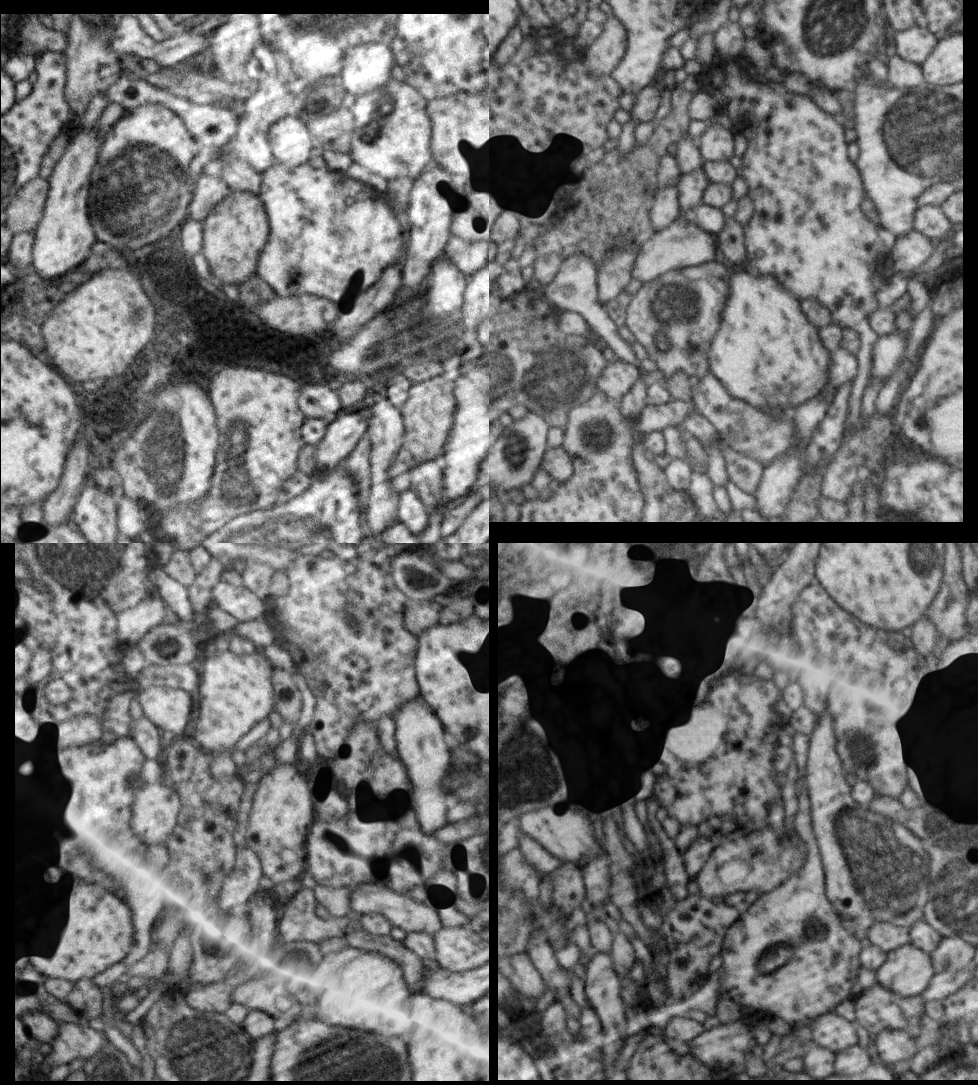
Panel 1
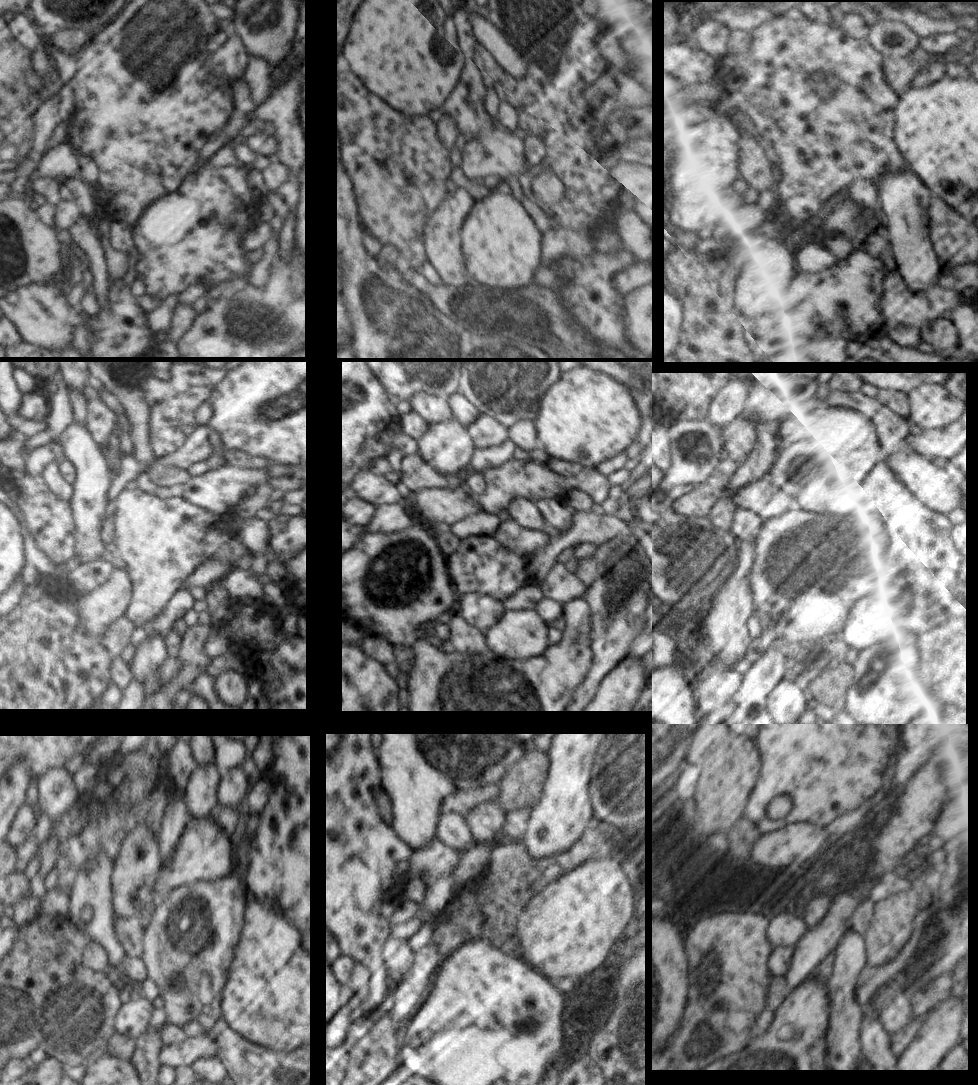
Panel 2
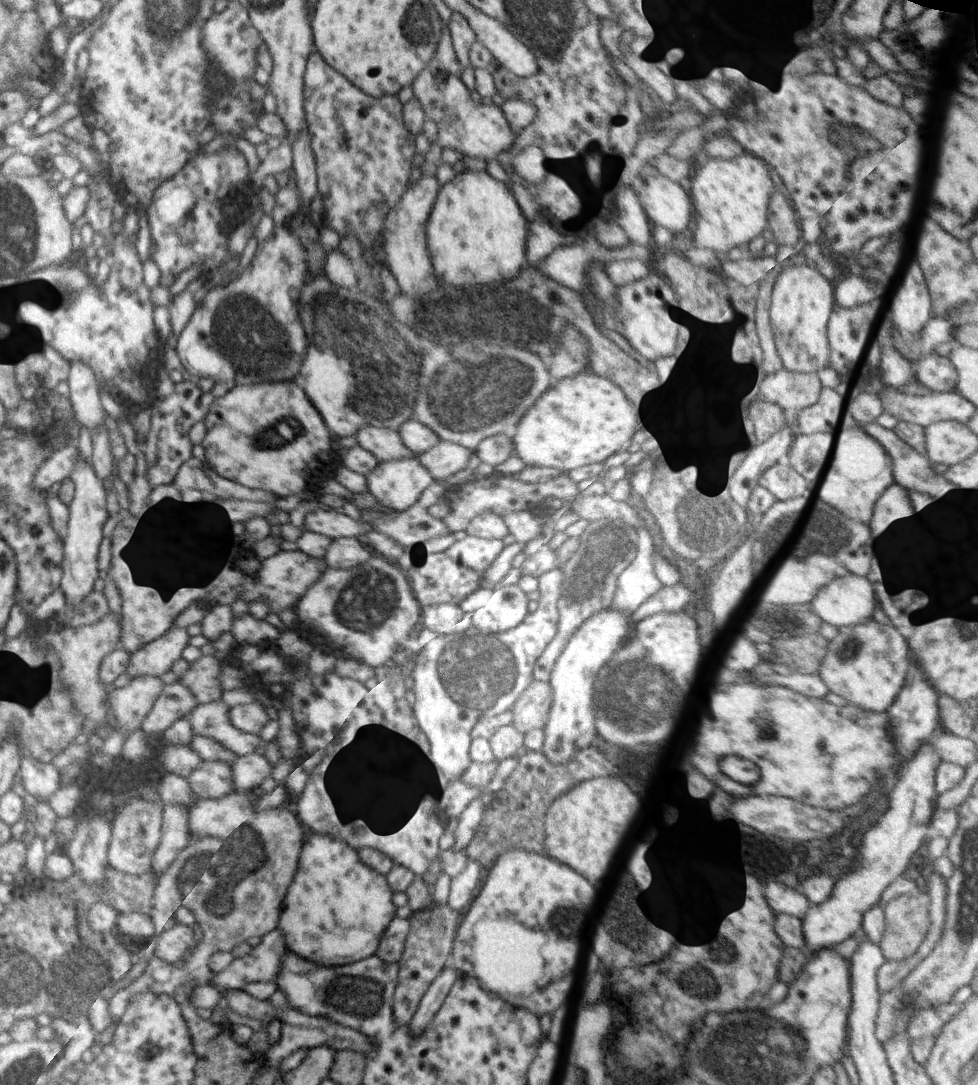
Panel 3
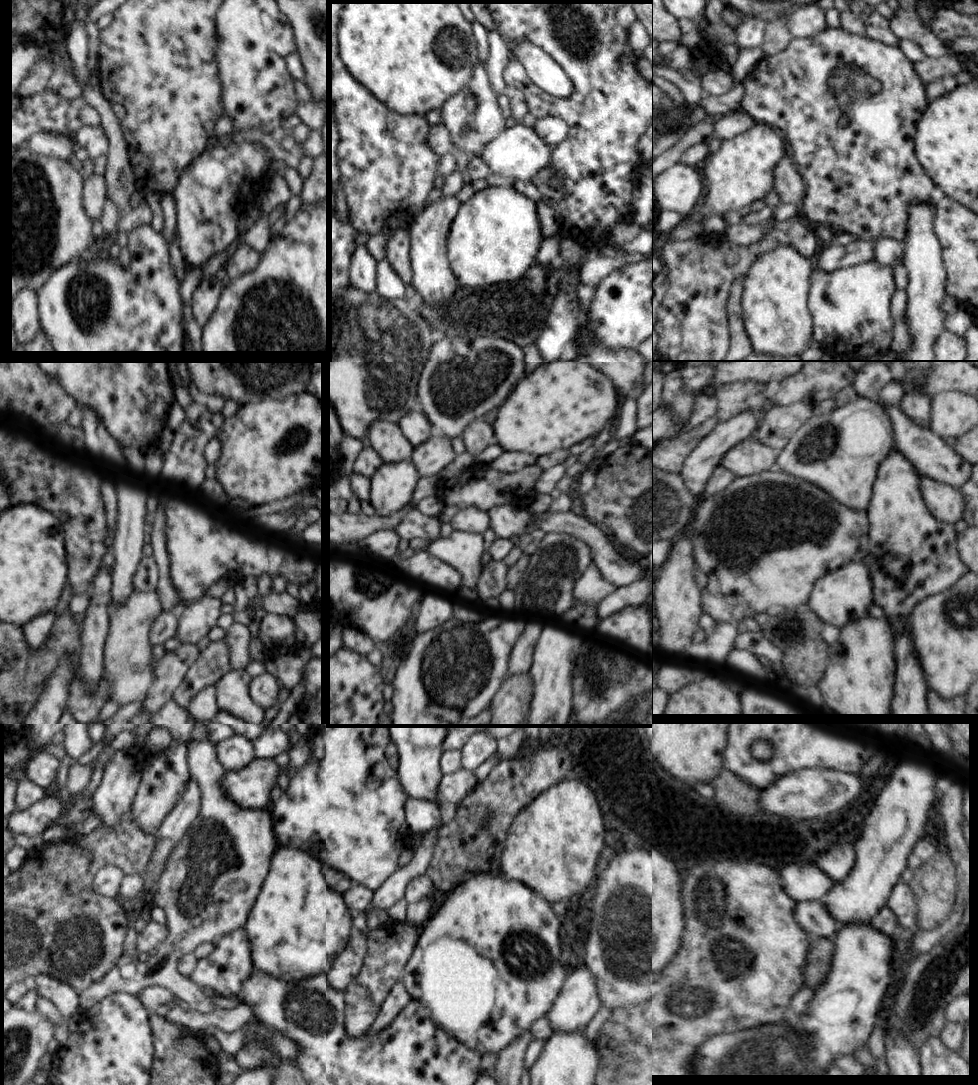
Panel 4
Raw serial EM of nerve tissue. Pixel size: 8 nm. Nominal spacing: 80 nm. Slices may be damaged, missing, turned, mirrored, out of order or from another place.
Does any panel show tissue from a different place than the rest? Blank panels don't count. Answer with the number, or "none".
none

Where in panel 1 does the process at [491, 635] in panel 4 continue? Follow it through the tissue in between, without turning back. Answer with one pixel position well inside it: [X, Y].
[908, 139]

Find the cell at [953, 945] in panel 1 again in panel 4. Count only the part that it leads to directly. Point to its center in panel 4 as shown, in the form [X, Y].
[432, 457]

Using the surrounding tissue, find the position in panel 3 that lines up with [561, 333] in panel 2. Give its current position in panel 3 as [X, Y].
[554, 329]

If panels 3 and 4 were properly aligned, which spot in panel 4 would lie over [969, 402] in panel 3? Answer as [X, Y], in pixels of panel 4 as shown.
[975, 368]

